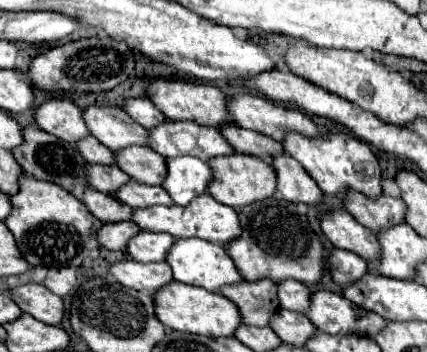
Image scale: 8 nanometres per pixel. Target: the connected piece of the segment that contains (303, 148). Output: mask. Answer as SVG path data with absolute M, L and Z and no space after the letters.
M288 133L288 137L284 139L284 149L290 157L294 157L306 171L308 175L318 183L318 187L328 193L328 195L338 195L338 197L346 197L350 191L362 193L368 199L378 199L382 195L382 171L378 165L376 155L372 153L372 149L352 137L352 135L320 135L316 139L298 135L298 133Z

